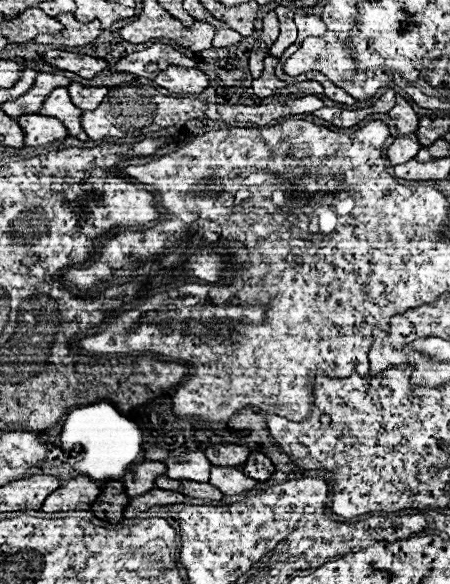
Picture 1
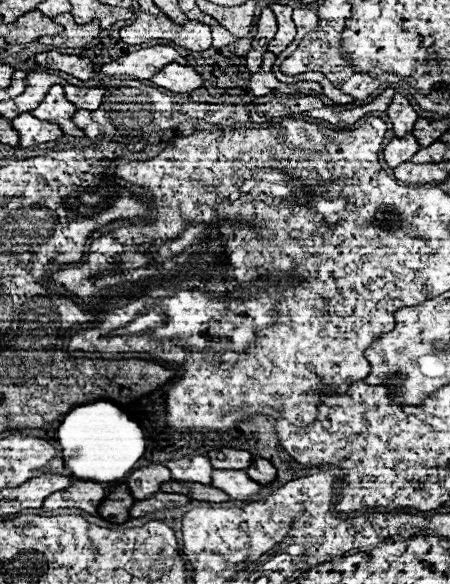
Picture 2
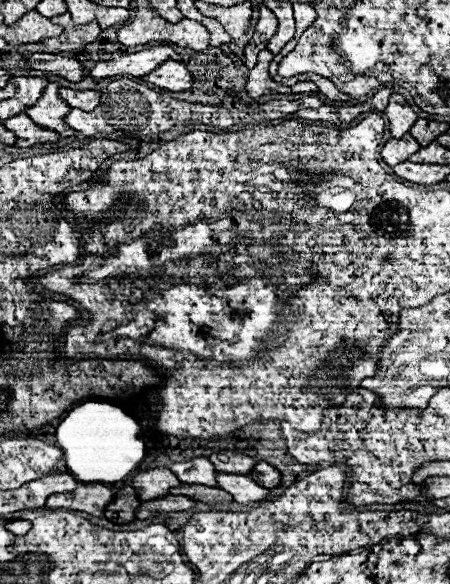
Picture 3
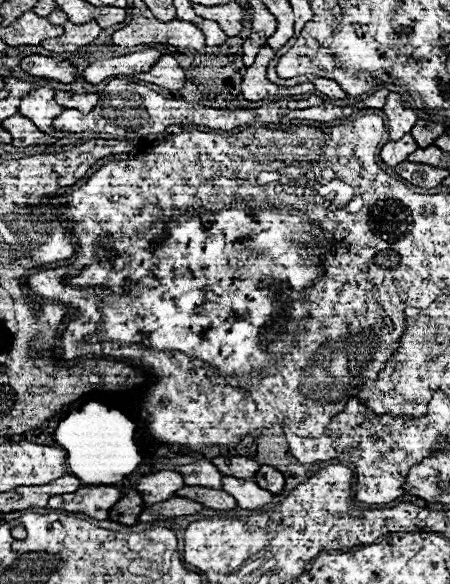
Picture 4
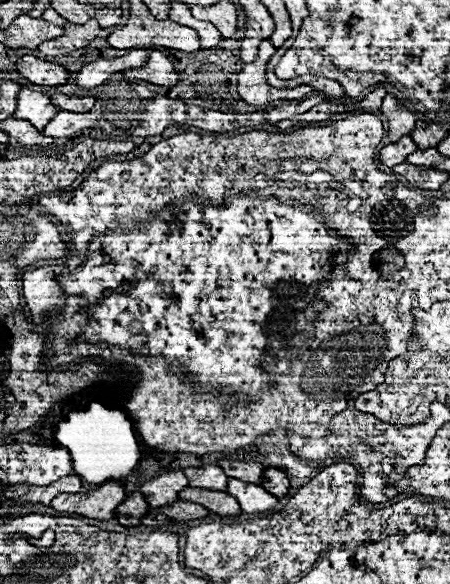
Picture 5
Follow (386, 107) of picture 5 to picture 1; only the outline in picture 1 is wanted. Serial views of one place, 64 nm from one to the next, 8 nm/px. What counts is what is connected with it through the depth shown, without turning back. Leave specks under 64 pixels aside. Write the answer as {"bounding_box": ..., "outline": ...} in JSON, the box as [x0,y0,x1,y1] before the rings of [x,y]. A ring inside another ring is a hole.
{"bounding_box":[388,96,420,134],"outline":[[[396,96],[396,106],[388,112],[388,116],[394,120],[400,134],[410,134],[418,130],[420,116],[412,110],[412,106],[402,96]]]}

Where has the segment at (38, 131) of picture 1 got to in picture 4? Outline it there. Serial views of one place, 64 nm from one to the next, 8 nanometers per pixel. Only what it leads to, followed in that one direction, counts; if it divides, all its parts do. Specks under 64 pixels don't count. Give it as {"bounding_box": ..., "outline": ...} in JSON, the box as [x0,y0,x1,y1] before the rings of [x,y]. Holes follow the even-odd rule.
{"bounding_box":[2,116,56,148],"outline":[[[12,116],[2,120],[2,128],[12,134],[12,146],[16,148],[26,148],[34,144],[54,144],[56,138],[48,132],[38,132],[30,120],[24,116]]]}

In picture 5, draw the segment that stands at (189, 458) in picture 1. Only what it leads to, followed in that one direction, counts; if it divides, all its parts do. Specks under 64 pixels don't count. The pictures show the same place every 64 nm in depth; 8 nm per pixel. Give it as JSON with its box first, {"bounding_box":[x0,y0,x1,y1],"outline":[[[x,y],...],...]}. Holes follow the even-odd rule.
{"bounding_box":[182,464,228,490],"outline":[[[204,464],[200,468],[184,468],[182,472],[186,474],[190,486],[210,488],[210,490],[226,490],[228,478],[224,476],[222,468],[218,468],[216,464]]]}

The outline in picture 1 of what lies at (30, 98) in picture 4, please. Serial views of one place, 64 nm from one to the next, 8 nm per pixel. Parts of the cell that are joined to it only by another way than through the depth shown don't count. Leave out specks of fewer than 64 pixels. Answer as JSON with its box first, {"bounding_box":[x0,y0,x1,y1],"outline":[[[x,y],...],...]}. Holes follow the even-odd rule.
{"bounding_box":[40,88,88,140],"outline":[[[54,88],[52,94],[46,98],[40,114],[54,116],[54,118],[62,120],[66,124],[70,136],[74,136],[78,140],[88,140],[82,124],[78,122],[78,116],[82,116],[82,110],[72,104],[68,88]]]}

